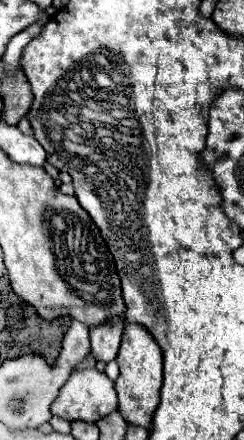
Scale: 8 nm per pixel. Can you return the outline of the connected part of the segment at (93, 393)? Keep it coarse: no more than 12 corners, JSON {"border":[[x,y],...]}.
{"border":[[75,370],[51,404],[69,422],[97,422],[117,408],[113,382]]}

